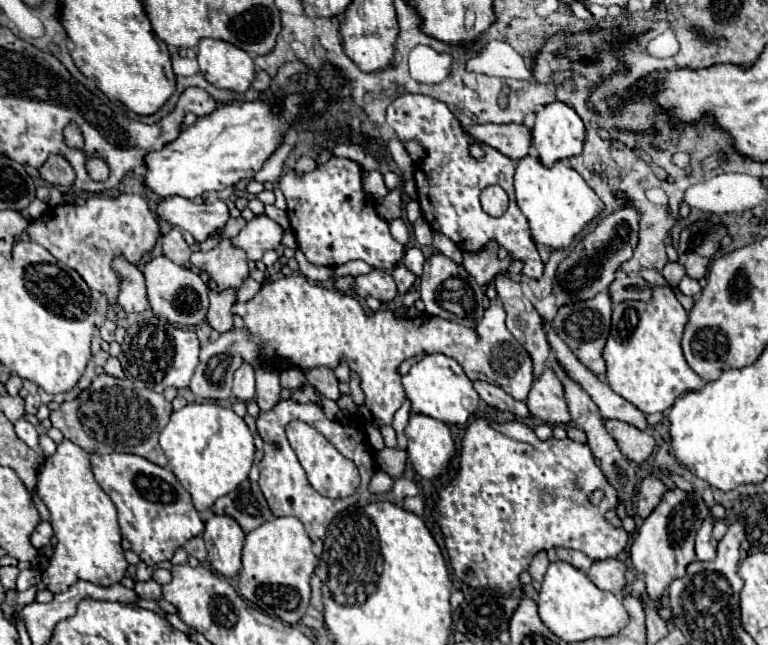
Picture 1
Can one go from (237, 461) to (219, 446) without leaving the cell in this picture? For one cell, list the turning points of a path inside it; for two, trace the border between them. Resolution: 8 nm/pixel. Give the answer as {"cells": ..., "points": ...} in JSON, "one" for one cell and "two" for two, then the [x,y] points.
{"cells":"one","points":[[232,448]]}

